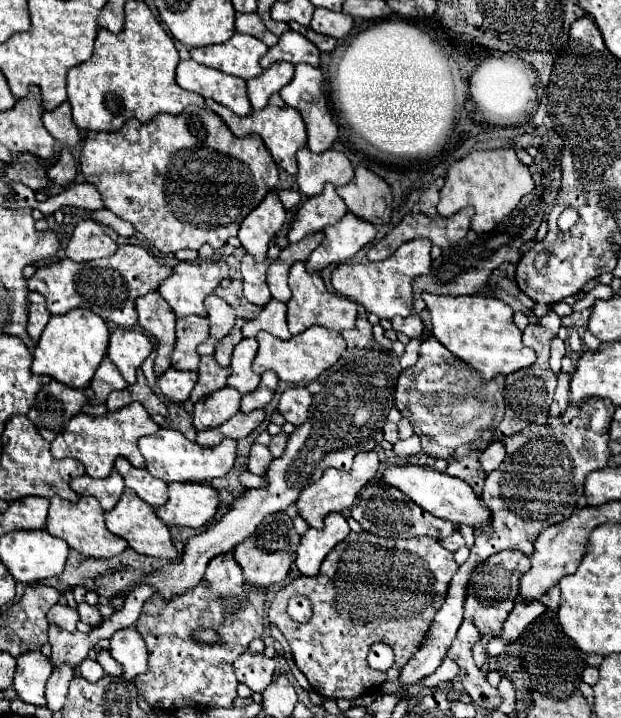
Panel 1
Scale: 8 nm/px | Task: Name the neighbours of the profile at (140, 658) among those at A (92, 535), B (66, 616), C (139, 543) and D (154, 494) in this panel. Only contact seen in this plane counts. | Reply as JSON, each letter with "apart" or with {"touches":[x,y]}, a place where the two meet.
{"A":"apart","B":"apart","C":"apart","D":"apart"}

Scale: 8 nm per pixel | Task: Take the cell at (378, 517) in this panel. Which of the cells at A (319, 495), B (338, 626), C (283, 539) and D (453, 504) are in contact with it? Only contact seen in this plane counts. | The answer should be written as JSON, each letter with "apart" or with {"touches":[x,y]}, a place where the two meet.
{"A":{"touches":[368,483]},"B":{"touches":[400,537]},"C":"apart","D":{"touches":[419,505]}}

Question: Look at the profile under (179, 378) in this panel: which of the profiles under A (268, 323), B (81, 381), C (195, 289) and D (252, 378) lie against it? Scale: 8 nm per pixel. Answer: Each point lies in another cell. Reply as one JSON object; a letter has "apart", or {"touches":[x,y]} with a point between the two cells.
{"A":"apart","B":"apart","C":"apart","D":"apart"}

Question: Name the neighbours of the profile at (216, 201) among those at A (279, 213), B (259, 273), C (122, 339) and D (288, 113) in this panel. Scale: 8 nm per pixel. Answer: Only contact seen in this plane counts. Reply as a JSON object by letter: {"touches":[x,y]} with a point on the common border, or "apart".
{"A":{"touches":[252,209]},"B":"apart","C":"apart","D":{"touches":[244,136]}}

